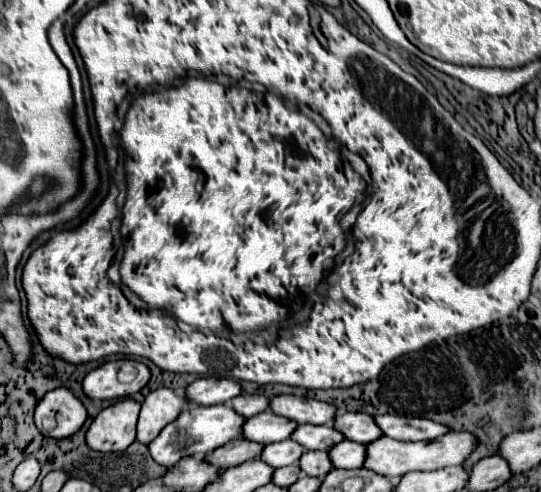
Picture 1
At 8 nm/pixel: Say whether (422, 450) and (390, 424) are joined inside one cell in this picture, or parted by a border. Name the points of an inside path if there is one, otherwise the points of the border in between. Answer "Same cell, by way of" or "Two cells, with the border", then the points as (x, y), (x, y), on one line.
Two cells, with the border (383, 436), (391, 437), (391, 439), (396, 439), (399, 441), (417, 442), (433, 441), (433, 439), (440, 437), (442, 434), (450, 432)

